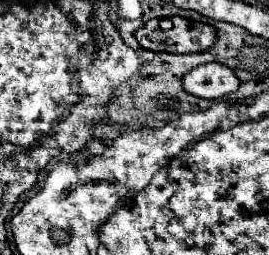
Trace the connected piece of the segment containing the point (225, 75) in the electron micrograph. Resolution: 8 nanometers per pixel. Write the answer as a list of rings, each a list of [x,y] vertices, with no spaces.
[[[222,63],[198,65],[182,79],[182,87],[186,93],[194,97],[204,97],[204,99],[220,99],[236,91],[238,85],[240,81],[236,79],[236,75]]]

